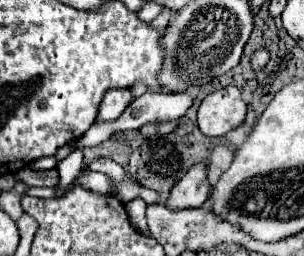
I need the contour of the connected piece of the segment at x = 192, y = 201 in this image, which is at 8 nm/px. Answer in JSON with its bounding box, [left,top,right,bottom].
[167,162,209,210]

